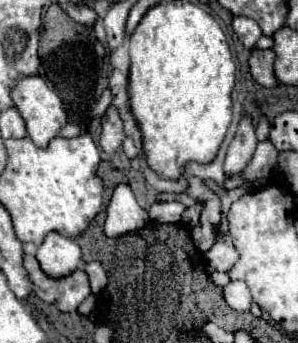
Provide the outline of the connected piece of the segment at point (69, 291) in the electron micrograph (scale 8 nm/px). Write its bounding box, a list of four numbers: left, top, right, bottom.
[24,255,90,313]

